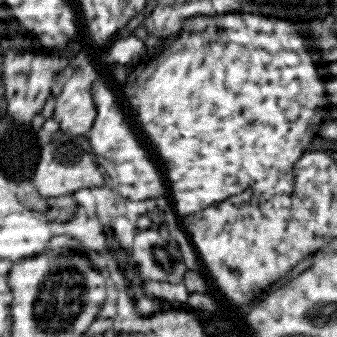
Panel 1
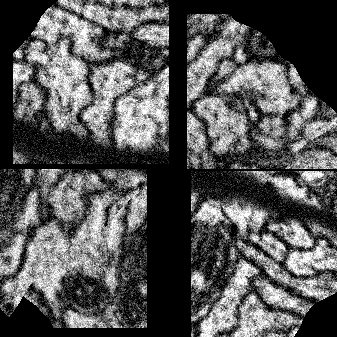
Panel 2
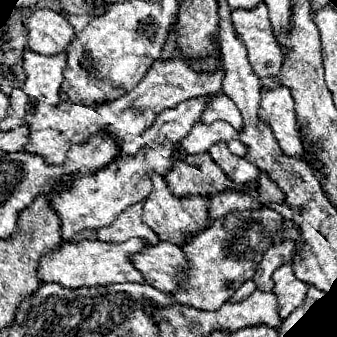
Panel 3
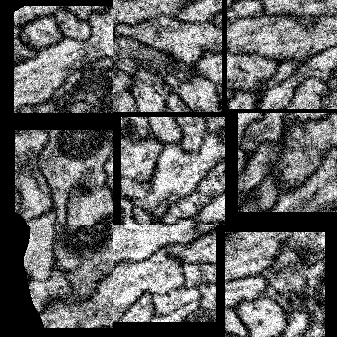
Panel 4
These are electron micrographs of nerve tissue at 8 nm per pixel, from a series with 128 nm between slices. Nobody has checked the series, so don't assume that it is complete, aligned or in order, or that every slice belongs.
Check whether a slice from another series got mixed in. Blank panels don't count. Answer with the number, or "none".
1

